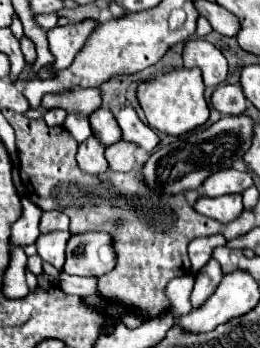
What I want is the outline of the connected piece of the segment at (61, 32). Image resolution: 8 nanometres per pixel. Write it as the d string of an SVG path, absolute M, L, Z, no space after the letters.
M86 18L76 24L66 24L66 26L54 26L48 30L48 44L50 52L54 56L54 62L46 64L46 68L40 68L42 78L54 78L56 72L68 68L74 60L74 56L82 50L86 40L96 28L94 18Z

